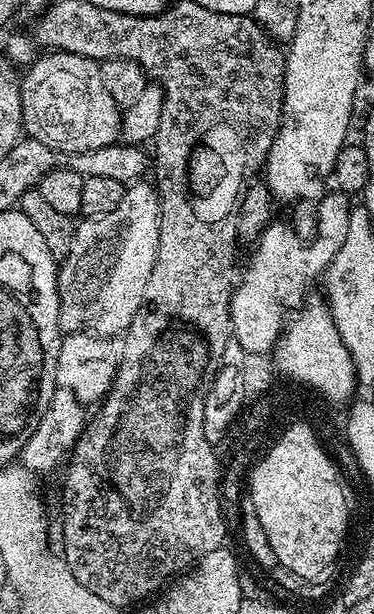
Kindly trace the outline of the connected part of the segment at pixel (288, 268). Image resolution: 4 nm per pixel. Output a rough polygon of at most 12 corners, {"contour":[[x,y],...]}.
{"contour":[[347,194],[317,202],[306,246],[281,219],[230,295],[233,338],[269,354],[348,232]]}

